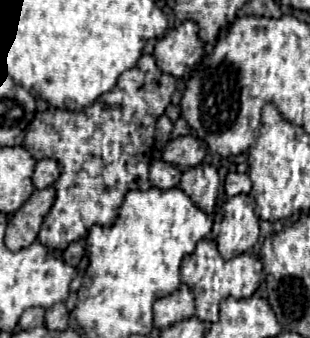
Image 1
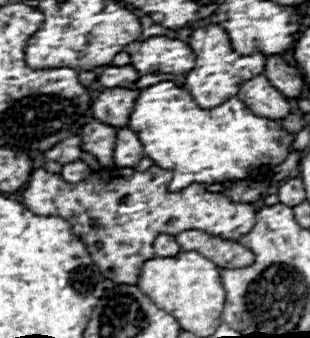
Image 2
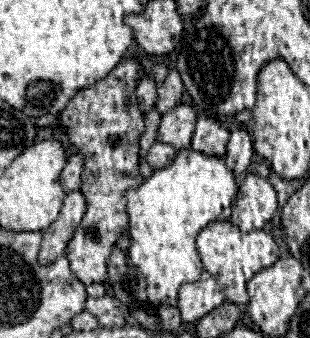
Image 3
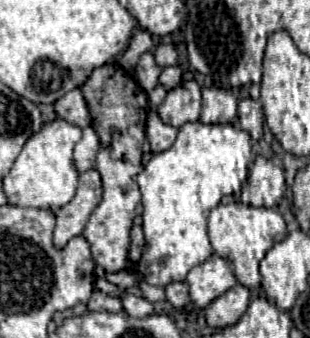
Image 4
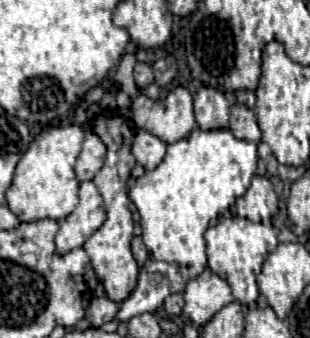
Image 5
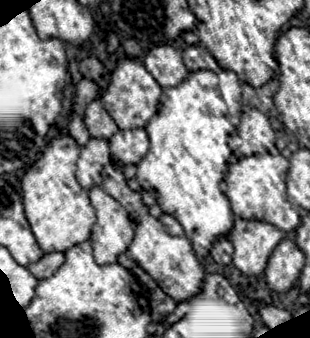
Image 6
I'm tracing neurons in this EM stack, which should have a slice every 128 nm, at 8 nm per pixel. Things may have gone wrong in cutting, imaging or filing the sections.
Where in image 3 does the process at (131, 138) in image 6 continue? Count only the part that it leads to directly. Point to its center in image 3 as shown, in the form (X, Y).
(160, 155)

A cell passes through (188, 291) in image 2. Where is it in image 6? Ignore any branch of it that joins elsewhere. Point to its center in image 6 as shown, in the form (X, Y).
(59, 211)

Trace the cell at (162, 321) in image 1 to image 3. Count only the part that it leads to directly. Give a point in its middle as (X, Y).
(196, 299)

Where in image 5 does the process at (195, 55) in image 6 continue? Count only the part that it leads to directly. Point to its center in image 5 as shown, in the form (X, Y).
(242, 120)

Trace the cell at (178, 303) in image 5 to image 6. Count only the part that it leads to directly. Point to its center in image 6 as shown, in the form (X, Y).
(222, 249)

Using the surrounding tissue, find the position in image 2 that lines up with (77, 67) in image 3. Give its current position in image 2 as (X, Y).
(46, 248)

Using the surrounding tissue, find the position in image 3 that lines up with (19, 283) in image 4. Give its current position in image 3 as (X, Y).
(6, 293)

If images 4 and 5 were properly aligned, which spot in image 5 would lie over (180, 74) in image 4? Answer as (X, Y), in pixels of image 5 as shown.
(174, 94)

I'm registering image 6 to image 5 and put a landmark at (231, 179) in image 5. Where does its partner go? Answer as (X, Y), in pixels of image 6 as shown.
(222, 129)

